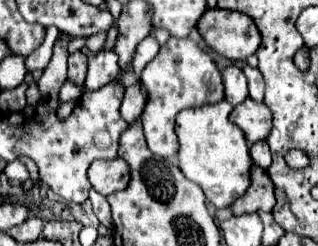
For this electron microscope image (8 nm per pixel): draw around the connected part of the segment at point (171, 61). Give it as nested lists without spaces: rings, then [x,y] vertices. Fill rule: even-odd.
[[[170,37],[158,51],[158,55],[144,67],[142,85],[146,87],[146,107],[142,111],[142,125],[148,147],[156,151],[156,155],[164,155],[166,159],[176,157],[176,133],[174,133],[174,119],[182,109],[190,109],[194,105],[216,103],[224,99],[222,77],[214,61],[190,39]]]

